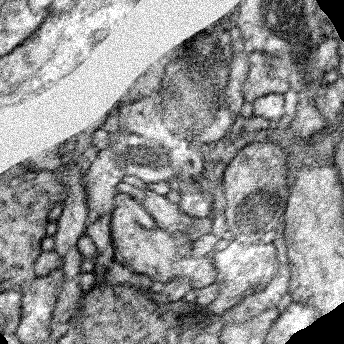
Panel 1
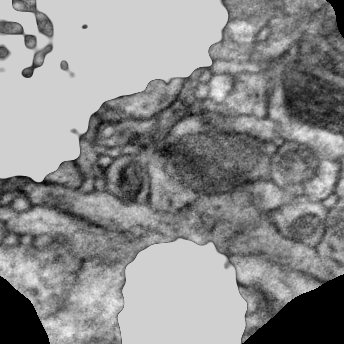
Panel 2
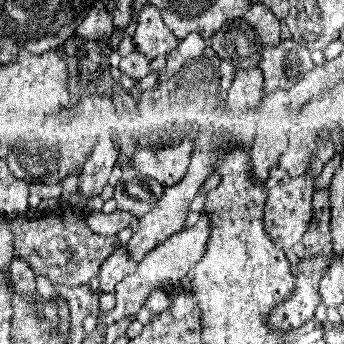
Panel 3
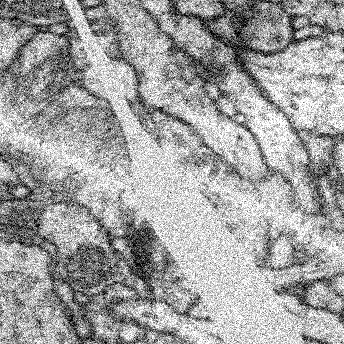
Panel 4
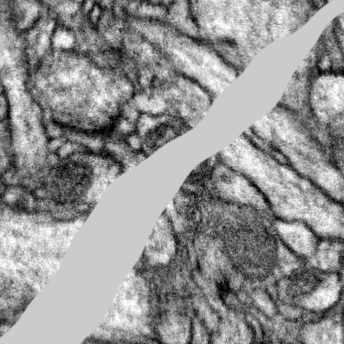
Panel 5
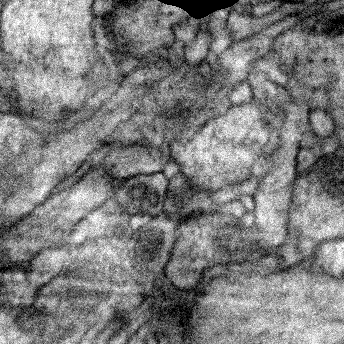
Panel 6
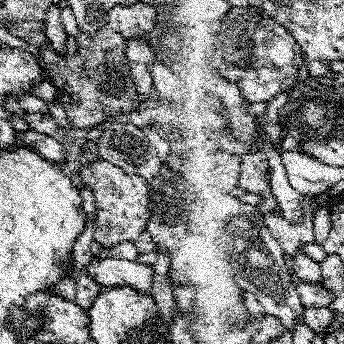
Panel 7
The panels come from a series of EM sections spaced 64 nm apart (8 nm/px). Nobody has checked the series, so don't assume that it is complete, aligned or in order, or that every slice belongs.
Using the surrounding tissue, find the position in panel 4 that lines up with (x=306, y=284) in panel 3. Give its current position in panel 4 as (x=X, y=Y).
(x=330, y=22)

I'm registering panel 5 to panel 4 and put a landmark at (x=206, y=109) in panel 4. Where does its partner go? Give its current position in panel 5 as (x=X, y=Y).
(x=259, y=158)

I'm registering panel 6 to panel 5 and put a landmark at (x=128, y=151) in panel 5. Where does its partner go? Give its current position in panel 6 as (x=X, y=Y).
(x=174, y=212)

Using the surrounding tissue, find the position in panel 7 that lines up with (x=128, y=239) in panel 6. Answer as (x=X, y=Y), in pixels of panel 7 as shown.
(x=145, y=134)

